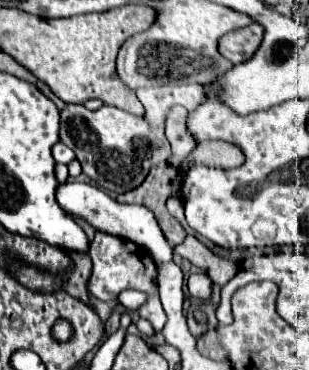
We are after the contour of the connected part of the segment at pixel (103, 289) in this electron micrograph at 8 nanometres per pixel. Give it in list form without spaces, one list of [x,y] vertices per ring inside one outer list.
[[[97,231],[91,241],[89,257],[93,261],[93,273],[91,273],[91,295],[93,297],[101,301],[111,301],[111,299],[117,299],[123,289],[142,289],[141,285],[144,283],[144,292],[147,293],[149,301],[146,302],[146,308],[139,308],[139,314],[141,318],[151,321],[155,331],[161,331],[165,327],[167,315],[159,301],[157,267],[153,259],[139,245],[135,245],[133,241],[125,241],[121,237]]]

